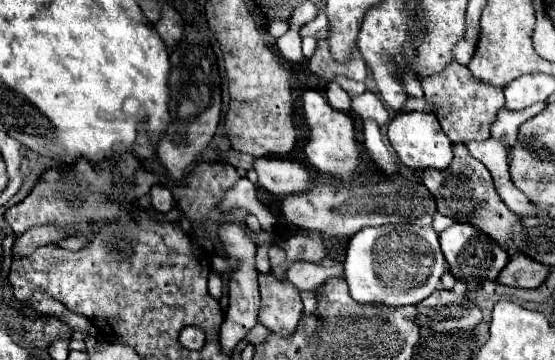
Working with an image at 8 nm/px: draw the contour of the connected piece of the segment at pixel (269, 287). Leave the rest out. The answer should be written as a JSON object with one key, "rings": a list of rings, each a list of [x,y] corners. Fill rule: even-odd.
{"rings":[[[272,273],[262,275],[262,323],[272,333],[288,337],[296,331],[300,317],[302,305],[286,305],[286,281],[272,277]]]}

